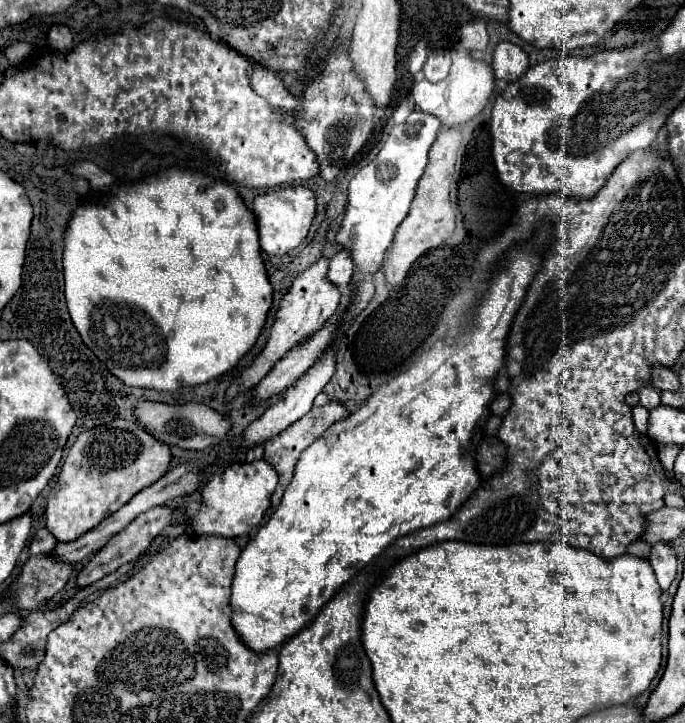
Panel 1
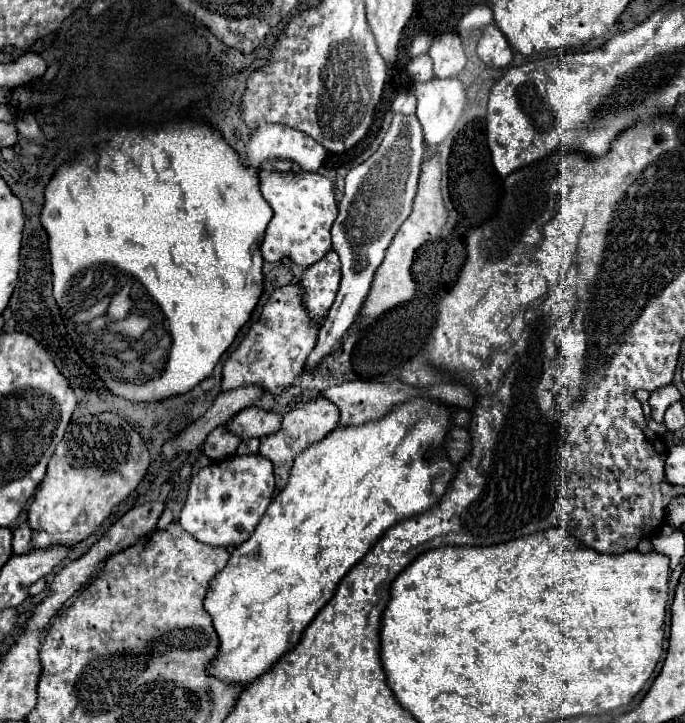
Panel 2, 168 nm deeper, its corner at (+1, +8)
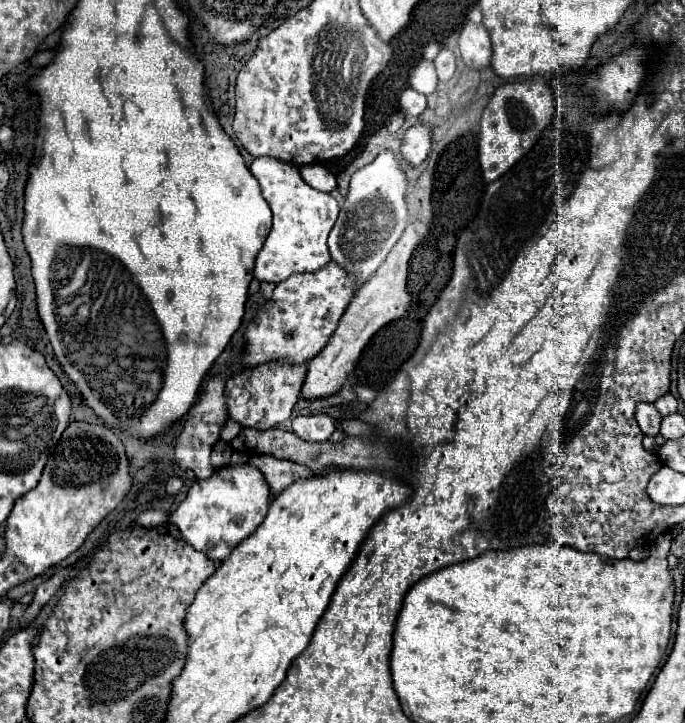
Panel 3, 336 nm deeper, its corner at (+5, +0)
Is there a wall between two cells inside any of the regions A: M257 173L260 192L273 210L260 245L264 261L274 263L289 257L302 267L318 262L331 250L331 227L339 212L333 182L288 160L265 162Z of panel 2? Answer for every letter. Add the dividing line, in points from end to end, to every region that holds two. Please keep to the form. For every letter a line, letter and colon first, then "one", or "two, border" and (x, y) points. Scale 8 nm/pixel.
A: one

